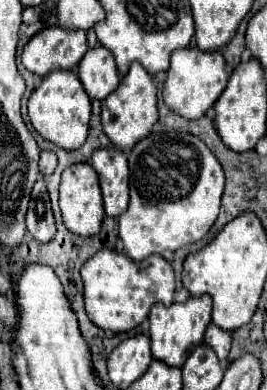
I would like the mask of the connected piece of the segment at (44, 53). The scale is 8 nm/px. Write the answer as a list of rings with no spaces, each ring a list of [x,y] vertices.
[[[47,27],[39,31],[39,35],[31,37],[29,43],[23,47],[21,61],[25,61],[25,67],[41,77],[55,69],[75,69],[81,57],[87,53],[87,35],[83,29],[61,29],[61,27]]]

